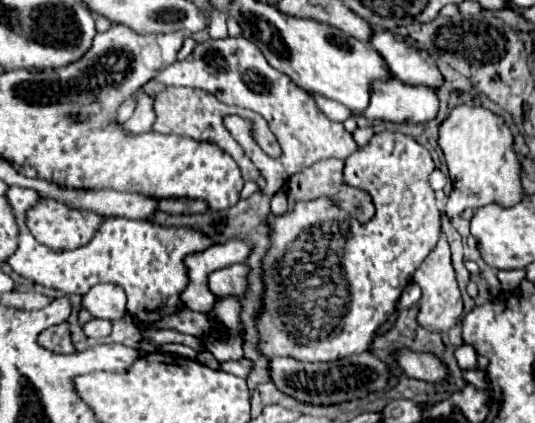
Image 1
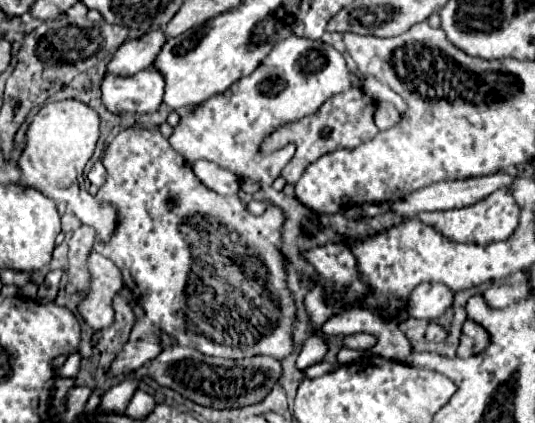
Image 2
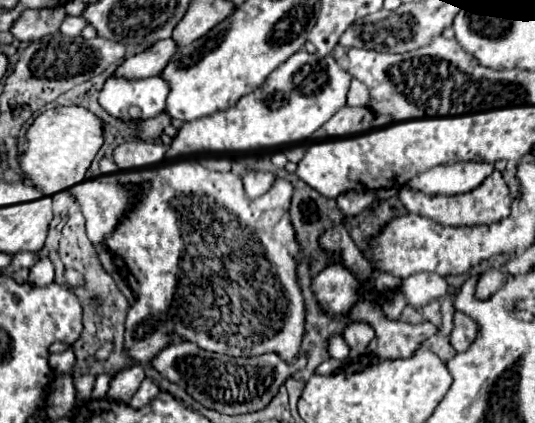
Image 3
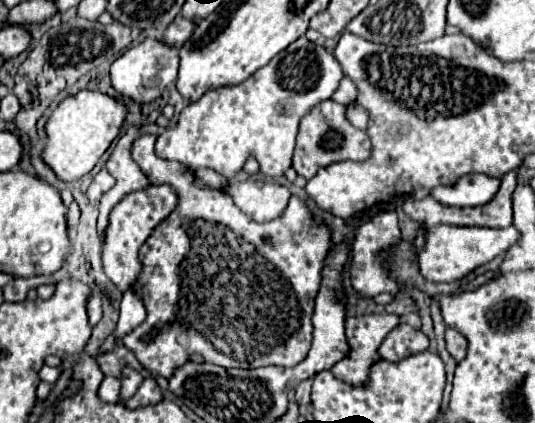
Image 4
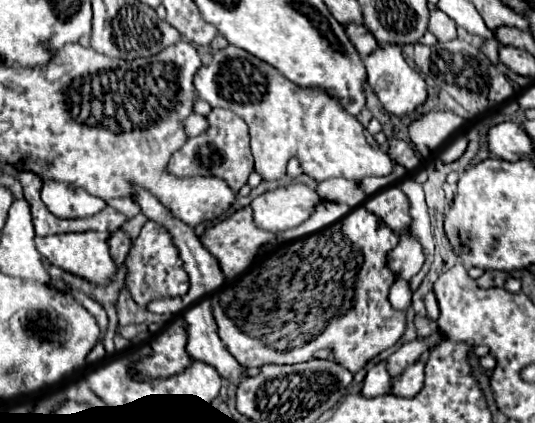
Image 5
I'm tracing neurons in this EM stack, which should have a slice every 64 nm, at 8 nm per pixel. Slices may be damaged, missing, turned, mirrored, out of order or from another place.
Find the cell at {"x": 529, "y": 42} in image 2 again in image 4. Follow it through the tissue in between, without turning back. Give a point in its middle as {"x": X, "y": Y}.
{"x": 518, "y": 0}

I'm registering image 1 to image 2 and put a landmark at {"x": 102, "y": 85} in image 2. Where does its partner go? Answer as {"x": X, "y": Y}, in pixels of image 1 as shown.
{"x": 433, "y": 85}

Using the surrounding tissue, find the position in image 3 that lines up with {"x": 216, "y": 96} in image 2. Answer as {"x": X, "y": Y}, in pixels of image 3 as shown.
{"x": 219, "y": 111}

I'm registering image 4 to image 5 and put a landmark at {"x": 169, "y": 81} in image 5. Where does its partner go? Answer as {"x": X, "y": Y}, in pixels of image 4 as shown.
{"x": 365, "y": 73}

